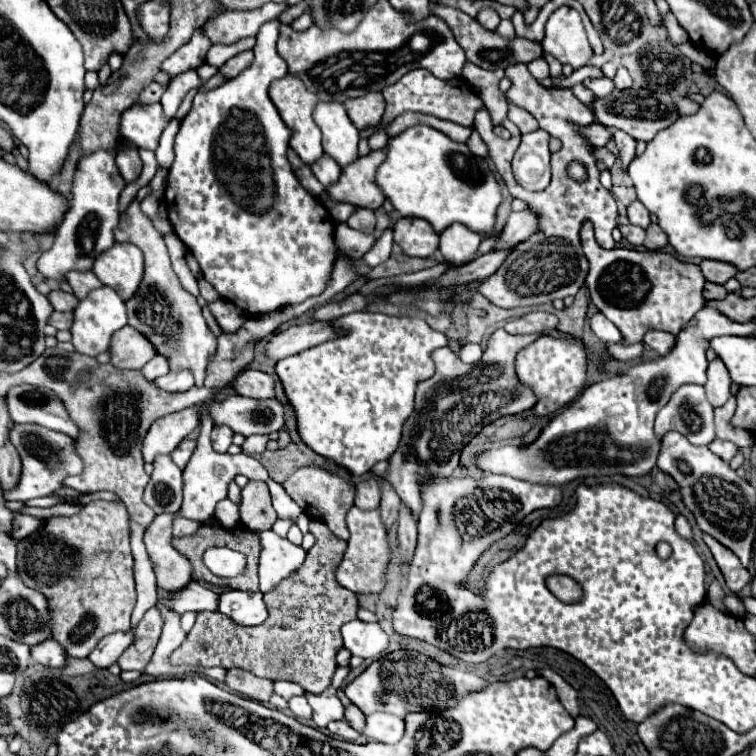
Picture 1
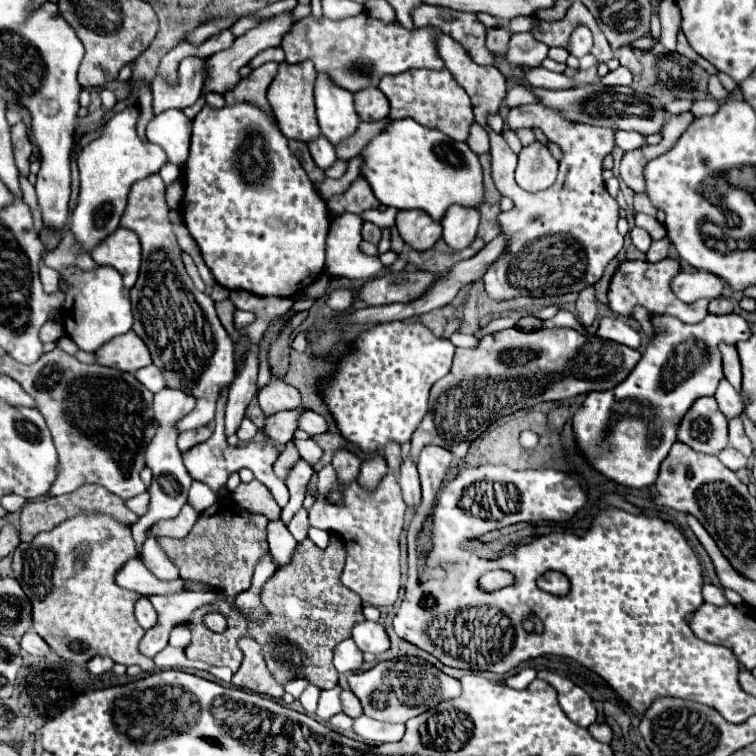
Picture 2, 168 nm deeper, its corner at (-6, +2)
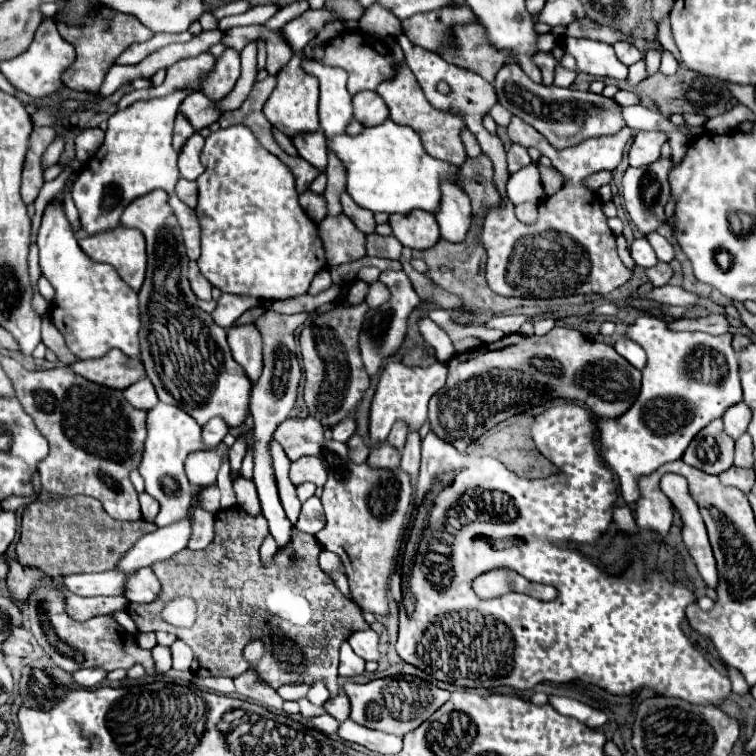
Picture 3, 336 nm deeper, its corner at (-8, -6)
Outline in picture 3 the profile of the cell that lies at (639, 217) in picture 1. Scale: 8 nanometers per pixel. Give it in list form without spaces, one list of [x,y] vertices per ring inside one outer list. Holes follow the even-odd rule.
[[[650,233],[646,239],[648,239],[648,241],[650,241],[650,245],[654,247],[654,251],[656,251],[656,255],[658,255],[658,259],[660,259],[660,261],[670,263],[670,261],[676,257],[676,255],[674,255],[672,245],[670,245],[662,235],[658,235],[658,233]]]

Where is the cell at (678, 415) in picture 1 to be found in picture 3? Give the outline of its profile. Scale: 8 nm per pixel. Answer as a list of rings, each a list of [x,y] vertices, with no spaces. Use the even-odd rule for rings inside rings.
[[[722,419],[712,421],[694,437],[694,441],[684,451],[682,461],[710,475],[720,475],[732,467],[734,439],[724,433]]]

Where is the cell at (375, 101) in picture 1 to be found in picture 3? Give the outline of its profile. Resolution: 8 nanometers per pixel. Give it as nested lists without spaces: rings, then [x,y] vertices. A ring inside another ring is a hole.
[[[362,91],[354,95],[354,119],[364,127],[374,127],[388,119],[388,109],[376,91]]]

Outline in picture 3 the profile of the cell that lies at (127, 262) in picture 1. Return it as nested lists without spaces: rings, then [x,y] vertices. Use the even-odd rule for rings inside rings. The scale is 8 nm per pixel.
[[[118,225],[106,233],[84,237],[78,243],[90,259],[110,263],[134,291],[142,287],[146,275],[146,243],[142,231]]]

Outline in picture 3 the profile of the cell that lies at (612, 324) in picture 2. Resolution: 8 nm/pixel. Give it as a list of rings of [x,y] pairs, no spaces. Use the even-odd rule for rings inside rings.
[[[620,337],[620,341],[614,345],[614,349],[630,363],[630,365],[634,365],[636,369],[644,369],[646,367],[646,353],[642,351],[642,347],[638,345],[638,343],[634,343],[634,341],[630,341],[630,339],[626,339],[626,337]]]

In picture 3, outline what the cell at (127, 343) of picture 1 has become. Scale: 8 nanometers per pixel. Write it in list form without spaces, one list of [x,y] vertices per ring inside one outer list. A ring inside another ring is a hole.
[[[110,349],[106,357],[76,361],[72,371],[96,385],[110,389],[126,389],[144,377],[144,365],[126,357],[118,349]]]

